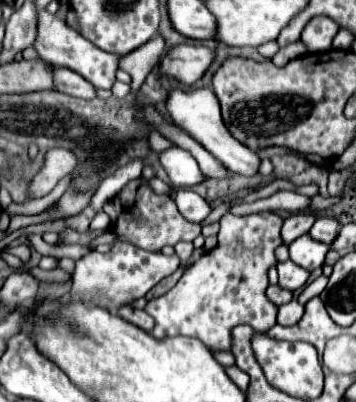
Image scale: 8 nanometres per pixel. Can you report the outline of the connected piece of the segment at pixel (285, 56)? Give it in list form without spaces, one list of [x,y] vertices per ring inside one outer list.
[[[299,39],[299,41],[289,43],[283,49],[279,49],[279,53],[273,57],[273,61],[275,61],[275,65],[287,65],[289,61],[293,61],[293,59],[305,55],[305,53],[307,53],[307,45]]]

